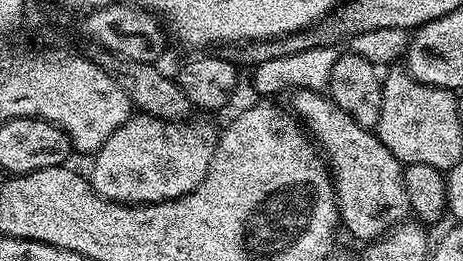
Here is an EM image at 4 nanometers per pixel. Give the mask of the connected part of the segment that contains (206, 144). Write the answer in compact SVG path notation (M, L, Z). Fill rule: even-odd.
M132 114L121 127L113 130L109 138L94 153L89 171L91 188L98 196L118 204L156 204L166 200L176 200L201 186L201 178L213 162L213 150L217 139L217 128L205 121L196 124L181 120L158 120L156 116Z

